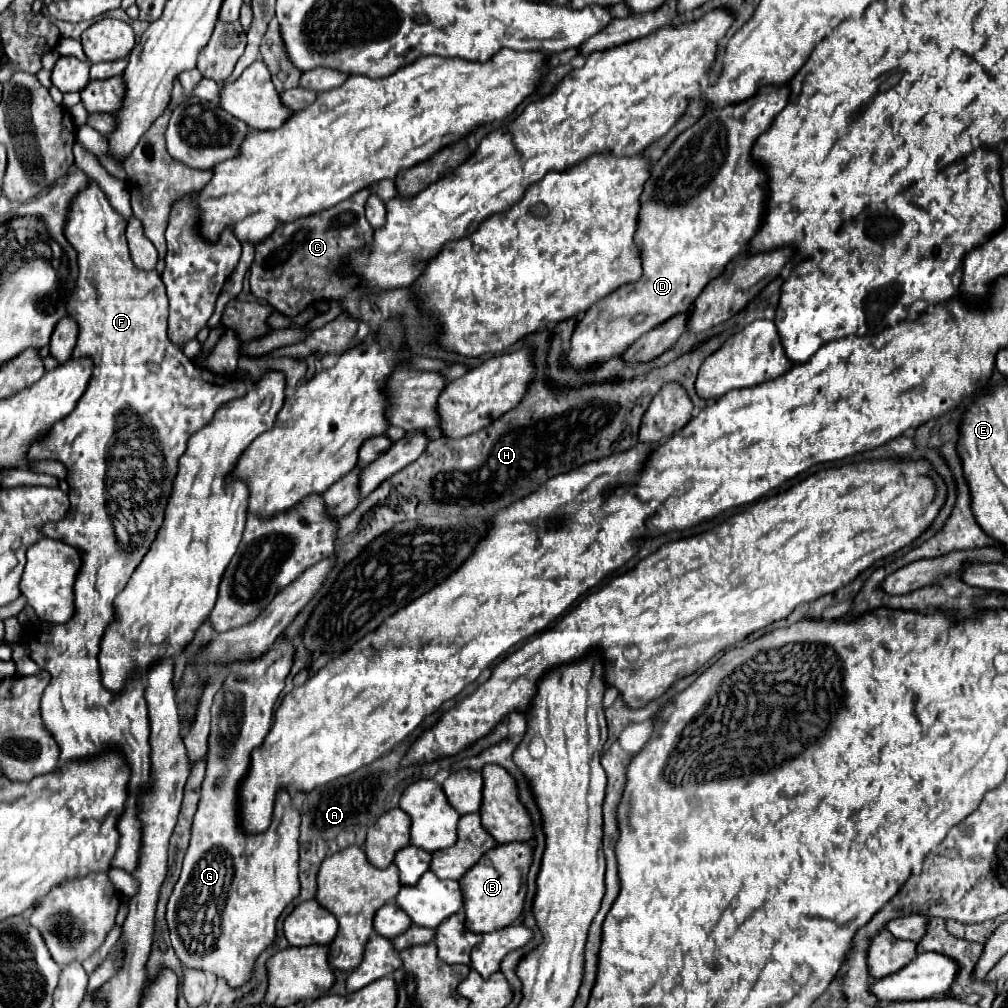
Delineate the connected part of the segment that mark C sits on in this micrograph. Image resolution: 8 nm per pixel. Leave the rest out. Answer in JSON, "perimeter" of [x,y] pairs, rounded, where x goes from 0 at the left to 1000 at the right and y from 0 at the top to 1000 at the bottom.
{"perimeter":[[[367,188],[355,189],[325,209],[276,225],[262,241],[256,241],[254,255],[248,265],[250,291],[256,297],[266,299],[284,314],[294,314],[312,299],[337,297],[345,293],[353,285],[355,277],[337,275],[333,267],[343,251],[369,239],[369,225],[361,213],[361,201],[367,191]]]}

